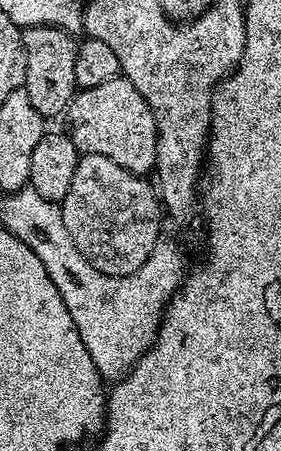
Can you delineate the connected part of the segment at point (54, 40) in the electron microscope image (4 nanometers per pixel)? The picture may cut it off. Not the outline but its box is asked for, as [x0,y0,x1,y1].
[24,24,78,118]

